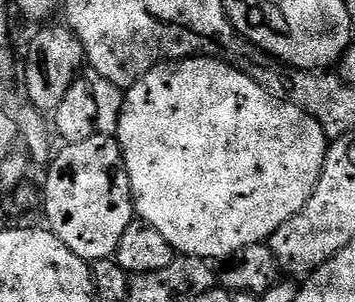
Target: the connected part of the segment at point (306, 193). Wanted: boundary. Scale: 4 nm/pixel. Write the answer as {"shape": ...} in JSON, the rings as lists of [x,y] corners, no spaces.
{"shape":[[[188,56],[186,60],[156,64],[126,89],[115,132],[119,152],[123,155],[123,168],[129,178],[136,217],[157,230],[157,234],[161,234],[161,238],[165,238],[165,242],[169,242],[169,246],[175,249],[179,256],[196,256],[198,260],[208,262],[224,260],[226,256],[245,246],[270,241],[271,235],[285,222],[289,222],[289,218],[296,216],[305,206],[305,202],[309,202],[321,178],[329,147],[329,138],[314,118],[297,106],[270,96],[246,71],[238,72],[237,69],[222,64],[223,62],[222,59],[209,56]]]}

